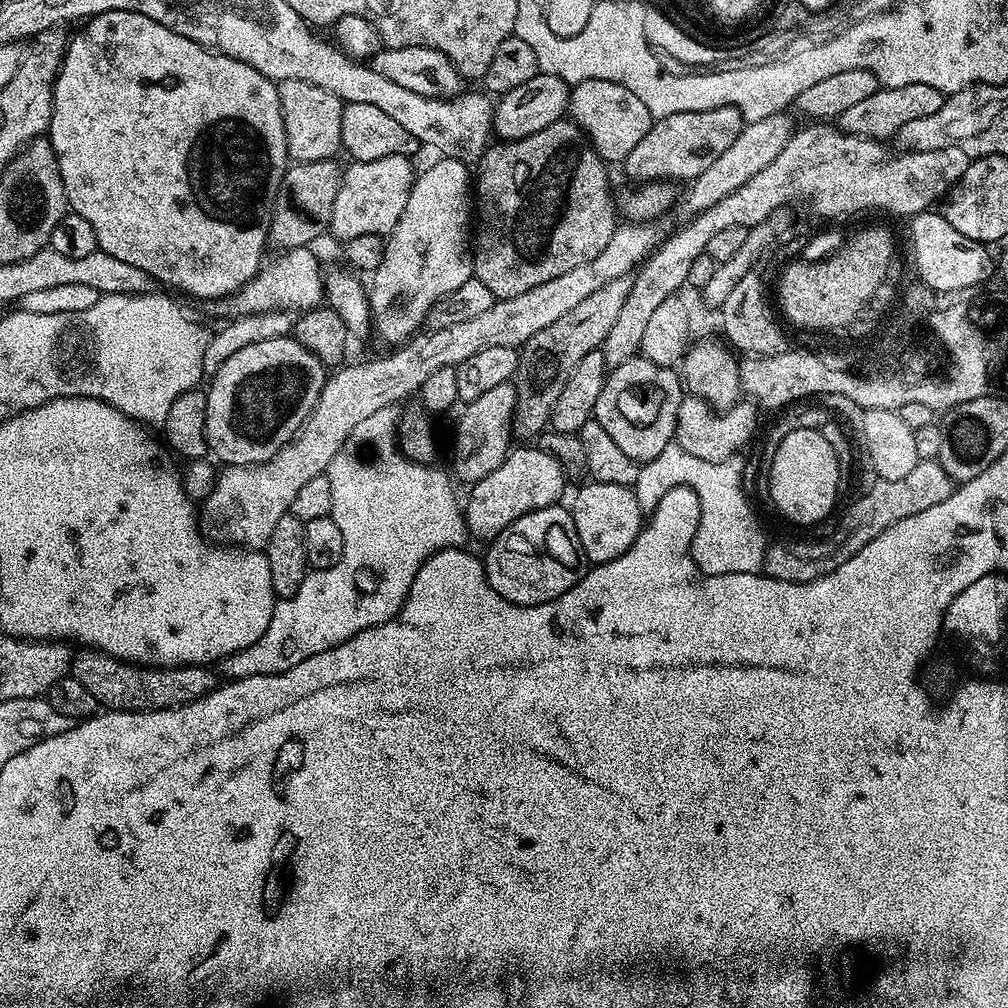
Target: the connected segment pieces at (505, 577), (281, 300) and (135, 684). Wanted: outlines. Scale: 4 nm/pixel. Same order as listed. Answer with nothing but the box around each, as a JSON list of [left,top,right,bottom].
[[482,506,586,604],[210,247,325,318],[71,650,218,712]]

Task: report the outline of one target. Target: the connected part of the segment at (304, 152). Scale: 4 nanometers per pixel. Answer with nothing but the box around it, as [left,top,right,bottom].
[277,80,344,162]

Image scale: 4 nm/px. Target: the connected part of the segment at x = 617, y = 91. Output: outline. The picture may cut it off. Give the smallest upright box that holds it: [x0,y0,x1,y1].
[567,80,654,162]

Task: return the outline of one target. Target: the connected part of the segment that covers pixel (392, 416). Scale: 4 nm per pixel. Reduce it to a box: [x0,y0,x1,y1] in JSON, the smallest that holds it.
[218,404,470,680]

